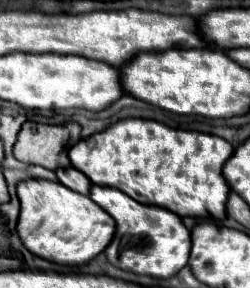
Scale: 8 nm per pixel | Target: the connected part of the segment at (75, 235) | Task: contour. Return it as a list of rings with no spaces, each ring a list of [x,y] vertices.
[[[46,179],[20,181],[16,191],[20,199],[18,235],[24,247],[28,247],[28,251],[36,253],[38,257],[62,265],[84,265],[102,253],[112,241],[112,217],[106,211],[100,211],[100,207],[96,207],[90,197],[72,191],[62,183]]]

